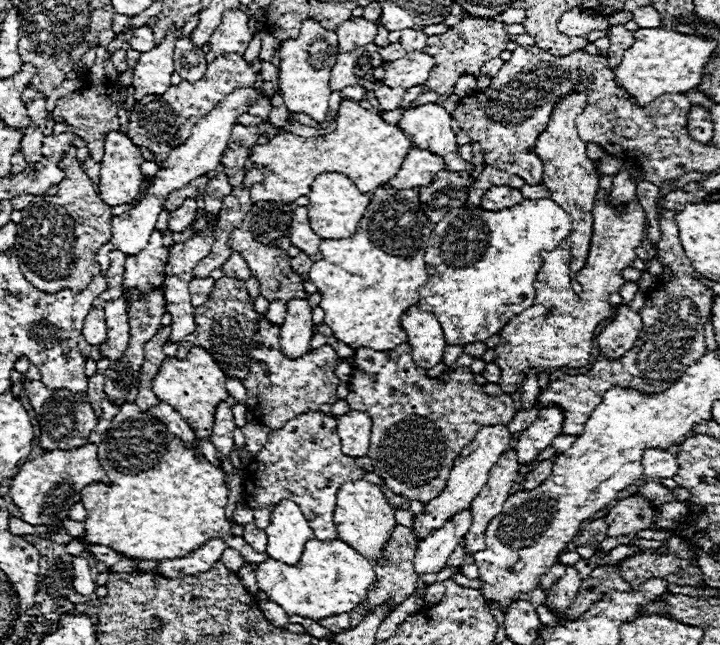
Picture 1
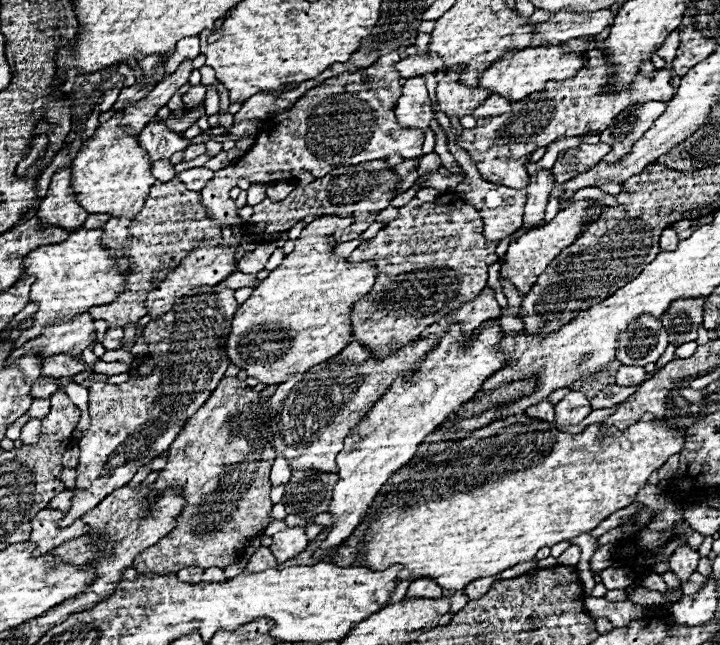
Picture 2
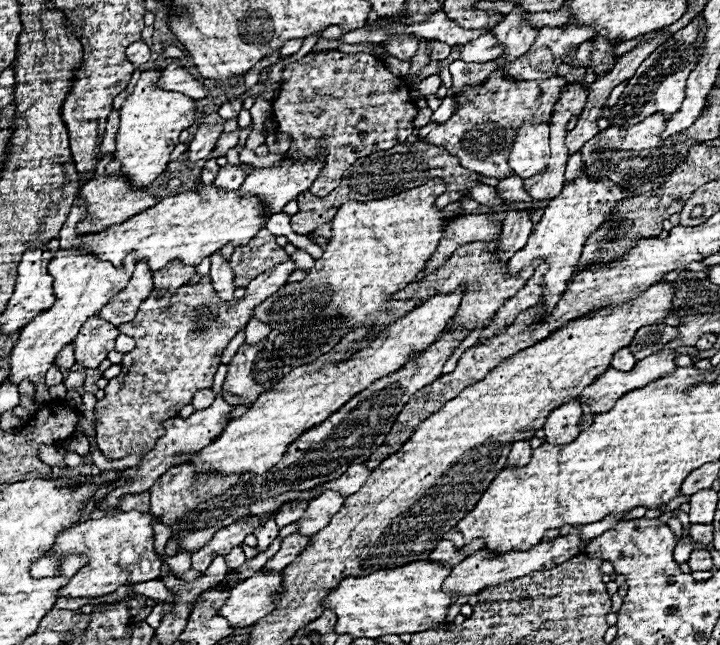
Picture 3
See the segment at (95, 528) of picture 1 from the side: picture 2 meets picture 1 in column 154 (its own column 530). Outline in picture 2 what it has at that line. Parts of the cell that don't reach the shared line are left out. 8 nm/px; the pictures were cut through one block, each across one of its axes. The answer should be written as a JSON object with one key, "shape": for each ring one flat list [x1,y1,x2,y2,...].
{"shape":[[518,414,518,416,508,416,508,418,504,418,504,420,498,420,498,422,492,422,492,424,488,424,488,426,484,426,484,428,478,428,472,436,468,436,468,438,464,438,464,440,460,440,454,448,448,448,446,452,440,452,438,456,434,456,434,458,430,458,430,460,420,460,416,466,412,466,412,468,406,468,406,470,398,470,398,472,394,472,392,474,392,478,382,486,382,490,378,492,378,496,376,496,376,500,374,500,374,504,370,506,370,512,368,512,368,516,376,516,372,522,370,522,370,532,366,532,366,542,368,542,368,546,366,546,366,550,364,550,364,558,362,558,362,562,358,562,358,566,368,566,368,568,374,568,374,570,384,570,384,568,390,568,390,566,394,566,394,564,404,564,404,570,400,572,400,582,402,580,416,580,416,578,432,578,432,580,436,580,444,590,462,590,468,582,472,582,472,580,476,580,476,578,484,578,484,576,492,576,492,574,500,574,502,570,508,570,508,568,512,568,512,566,516,566,516,564,522,564,522,562,530,562,530,560,534,560,534,556,536,556,536,552,540,550,540,548,544,548,544,546,554,546,554,544,558,544,558,542,562,542,562,540,572,540,572,538,576,538,576,536,580,536,580,534,586,534,586,532,592,532,600,522,604,522,610,514,614,514,616,510,620,510,620,508,626,508,626,506,630,506,630,502,634,502,634,498,636,498,636,494,646,486,646,482,648,482,648,478,652,476,652,472,654,470,658,470,658,468,662,468,666,462,668,462,668,458,670,456,674,456,674,454,680,454,680,450,682,450,682,446,684,446,684,440,686,440,686,430,684,428,676,428,676,426,672,426,672,424,668,424,666,420,658,420,658,418,654,418,654,416,650,416,650,414,644,414,642,416,642,420,638,420,638,424,634,424,634,426,630,426,630,428,626,428,626,430,616,430,616,428,608,428,602,436,600,436,600,426,604,424,606,420,602,420,602,422,594,422,594,424,590,424,584,432,580,432,580,434,568,434,568,432,560,432,560,430,556,430,556,428,552,428,552,430,548,430,546,428,546,422,542,422,542,420,534,420,534,418,528,418,528,416,524,416,524,414]]}

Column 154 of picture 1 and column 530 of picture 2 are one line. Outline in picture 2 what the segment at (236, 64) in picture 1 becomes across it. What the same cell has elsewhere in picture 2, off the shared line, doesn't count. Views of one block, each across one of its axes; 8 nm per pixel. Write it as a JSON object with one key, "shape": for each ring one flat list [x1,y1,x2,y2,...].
{"shape":[[602,64,596,68,582,68,570,80,558,84,546,84,542,92,534,92,534,96,526,96,526,100,510,102,510,112,500,116,478,118,474,128,464,128,456,146,466,150,476,164,480,178,492,184,502,184,514,190,526,188,528,172,524,170,528,164,528,154,536,148,548,146,560,136,582,136,588,132,602,132,612,118,628,108,630,104,644,100,662,100,668,102,674,96,672,88,672,72,666,68,656,70,652,76,636,74,634,84,624,90,612,88,612,66]]}

